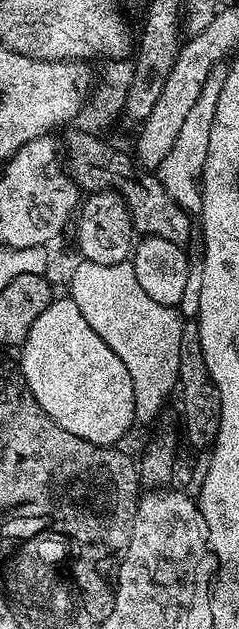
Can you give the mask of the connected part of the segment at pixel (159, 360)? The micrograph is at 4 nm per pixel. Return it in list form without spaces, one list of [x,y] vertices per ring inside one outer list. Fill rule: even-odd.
[[[81,260],[71,276],[69,296],[89,326],[123,361],[131,374],[135,395],[136,421],[156,418],[172,388],[178,385],[178,360],[184,317],[172,305],[155,302],[141,287],[130,261],[100,265]]]

